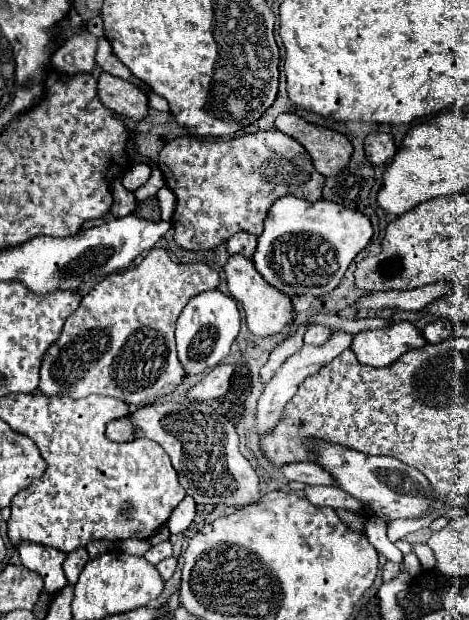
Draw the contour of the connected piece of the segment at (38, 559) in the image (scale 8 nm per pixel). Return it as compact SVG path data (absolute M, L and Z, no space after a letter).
M27 542L27 544L19 544L19 556L21 556L21 562L29 570L37 572L43 578L45 588L49 588L47 590L49 594L59 592L59 588L63 588L67 584L63 570L61 570L61 564L65 560L65 552Z

